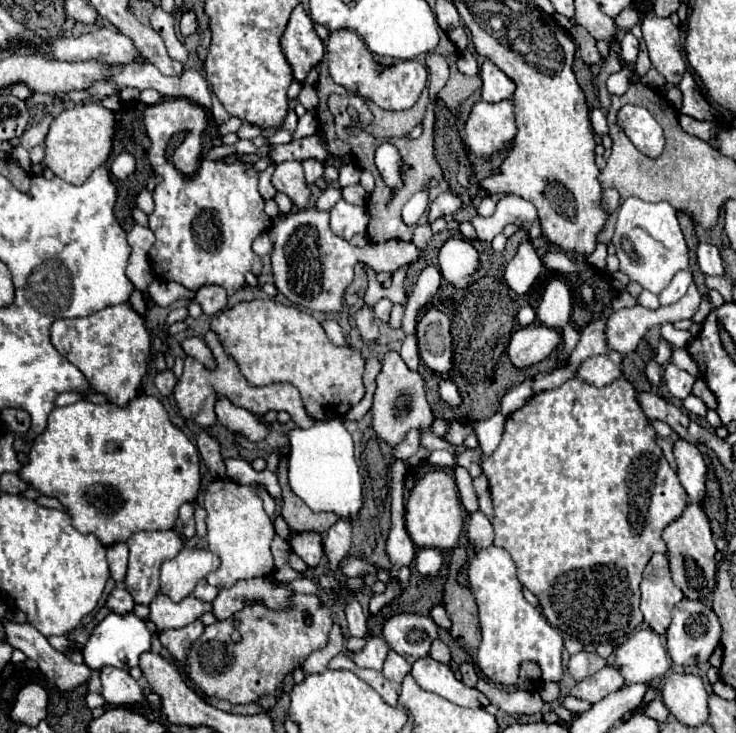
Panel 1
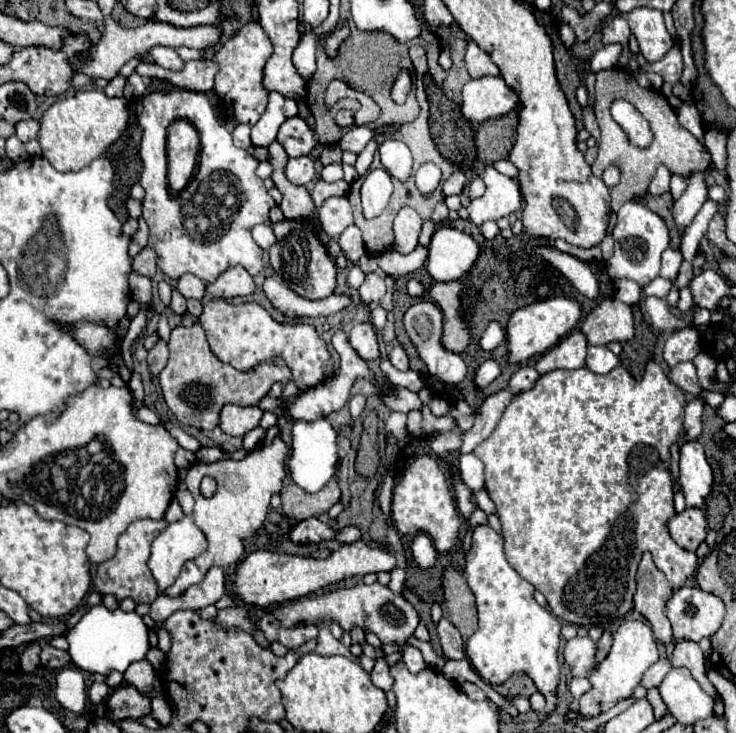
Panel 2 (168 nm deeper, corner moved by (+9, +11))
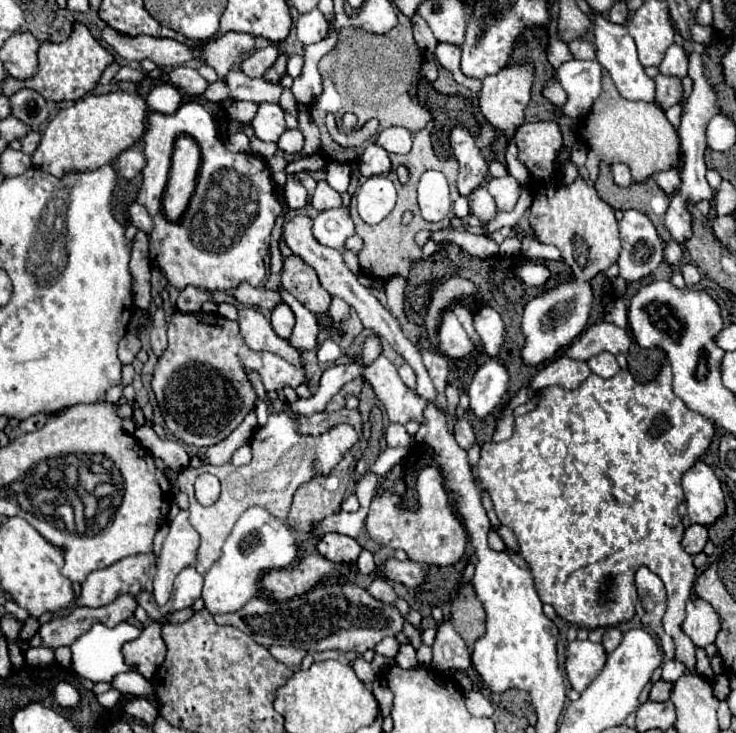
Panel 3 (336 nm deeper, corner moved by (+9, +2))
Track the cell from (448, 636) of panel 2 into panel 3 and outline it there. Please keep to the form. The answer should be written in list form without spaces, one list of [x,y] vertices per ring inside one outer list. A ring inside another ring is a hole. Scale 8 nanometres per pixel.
[[[433,607],[431,615],[437,623],[437,637],[433,643],[433,669],[435,671],[443,671],[443,669],[467,671],[471,667],[471,655],[465,641],[453,629],[451,621],[445,619],[439,607]]]

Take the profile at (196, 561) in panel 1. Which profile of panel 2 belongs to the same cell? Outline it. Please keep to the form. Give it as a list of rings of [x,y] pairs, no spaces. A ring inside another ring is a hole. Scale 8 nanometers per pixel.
[[[183,516],[171,522],[151,546],[149,570],[157,580],[159,590],[169,588],[187,560],[195,560],[205,550],[205,534],[195,526],[193,516]]]

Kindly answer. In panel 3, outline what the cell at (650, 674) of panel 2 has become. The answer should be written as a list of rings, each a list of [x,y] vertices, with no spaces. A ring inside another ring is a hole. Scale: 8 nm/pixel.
[[[671,659],[671,661],[665,661],[665,663],[661,665],[661,681],[675,683],[677,677],[681,677],[681,675],[685,675],[685,667],[683,667],[679,661]]]

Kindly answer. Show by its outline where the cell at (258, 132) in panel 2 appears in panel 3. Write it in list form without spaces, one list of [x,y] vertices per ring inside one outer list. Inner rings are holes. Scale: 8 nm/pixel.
[[[259,105],[259,111],[251,121],[251,125],[255,127],[255,135],[261,141],[277,143],[281,133],[287,129],[283,115],[285,111],[279,105]]]

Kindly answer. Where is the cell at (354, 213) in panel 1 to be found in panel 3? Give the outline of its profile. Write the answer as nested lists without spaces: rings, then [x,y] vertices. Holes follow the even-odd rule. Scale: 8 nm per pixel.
[[[337,207],[337,209],[321,211],[313,219],[313,235],[321,245],[341,249],[345,239],[355,235],[355,227],[349,217],[349,209]]]

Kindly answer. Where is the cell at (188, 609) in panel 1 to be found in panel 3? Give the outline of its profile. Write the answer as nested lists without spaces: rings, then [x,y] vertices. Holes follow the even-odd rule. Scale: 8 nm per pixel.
[[[249,507],[235,523],[231,535],[223,545],[223,555],[207,571],[201,599],[209,613],[235,613],[249,599],[257,597],[259,579],[263,571],[283,569],[297,559],[297,543],[289,527],[267,513],[263,507]]]

